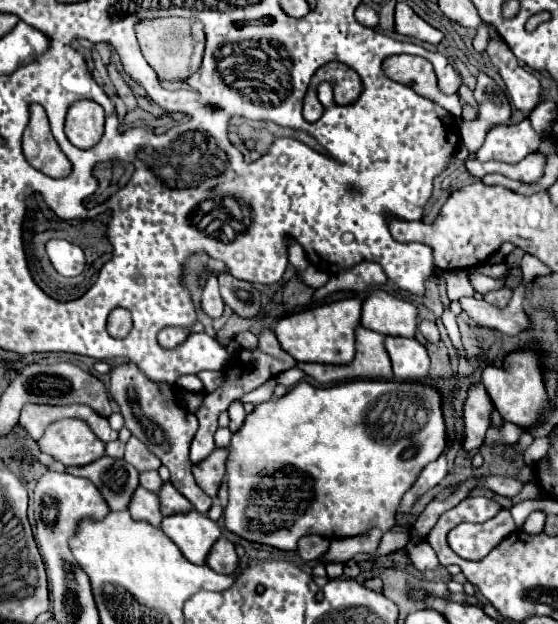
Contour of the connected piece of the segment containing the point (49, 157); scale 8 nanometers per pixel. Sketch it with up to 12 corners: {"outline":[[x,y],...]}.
{"outline":[[31,104],[23,133],[27,161],[53,179],[71,161],[51,137],[41,105]]}

